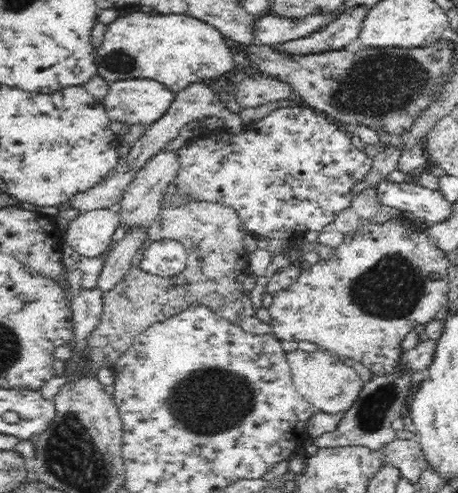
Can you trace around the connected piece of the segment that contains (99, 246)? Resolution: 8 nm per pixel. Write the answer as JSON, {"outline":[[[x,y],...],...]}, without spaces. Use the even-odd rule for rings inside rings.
{"outline":[[[115,208],[79,212],[63,229],[63,241],[81,256],[100,257],[120,223],[119,212]]]}

